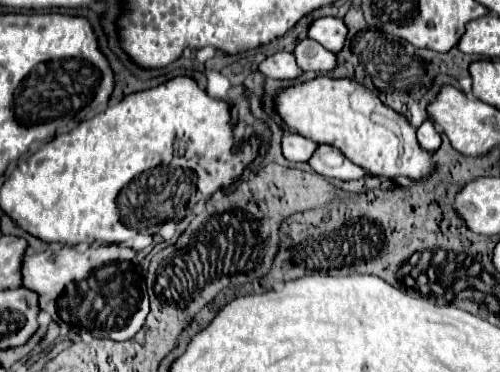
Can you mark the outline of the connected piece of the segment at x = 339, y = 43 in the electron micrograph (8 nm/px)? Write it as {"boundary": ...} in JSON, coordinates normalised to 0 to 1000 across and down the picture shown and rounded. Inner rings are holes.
{"boundary":[[[642,46],[642,51],[622,62],[618,105],[630,105],[650,132],[678,142],[682,126],[690,126],[694,67],[686,62],[686,51],[674,51],[674,46]]]}

